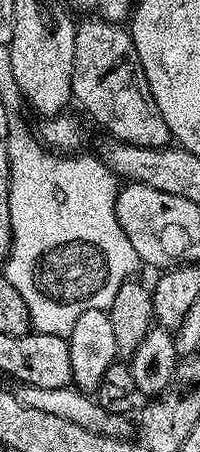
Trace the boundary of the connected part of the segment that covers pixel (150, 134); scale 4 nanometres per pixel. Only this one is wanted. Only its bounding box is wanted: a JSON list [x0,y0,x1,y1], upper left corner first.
[71,16,171,146]

